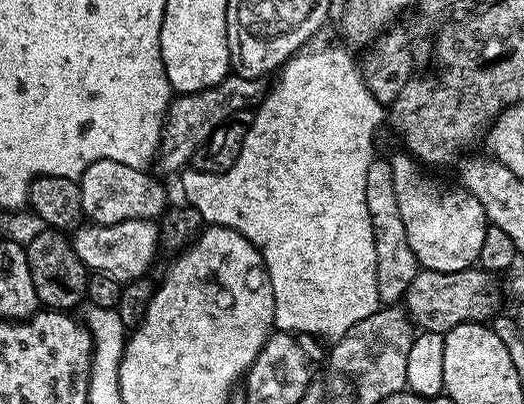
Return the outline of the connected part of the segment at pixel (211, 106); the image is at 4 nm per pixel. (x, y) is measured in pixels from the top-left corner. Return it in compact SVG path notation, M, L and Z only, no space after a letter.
M229 75L222 83L201 93L181 93L173 96L172 102L168 104L168 116L164 118L164 136L160 139L158 165L160 161L166 172L179 174L191 162L194 151L198 151L198 147L202 147L202 143L210 139L212 132L237 116L236 108L239 105L252 100L255 102L265 92L264 84L263 80L254 77Z

